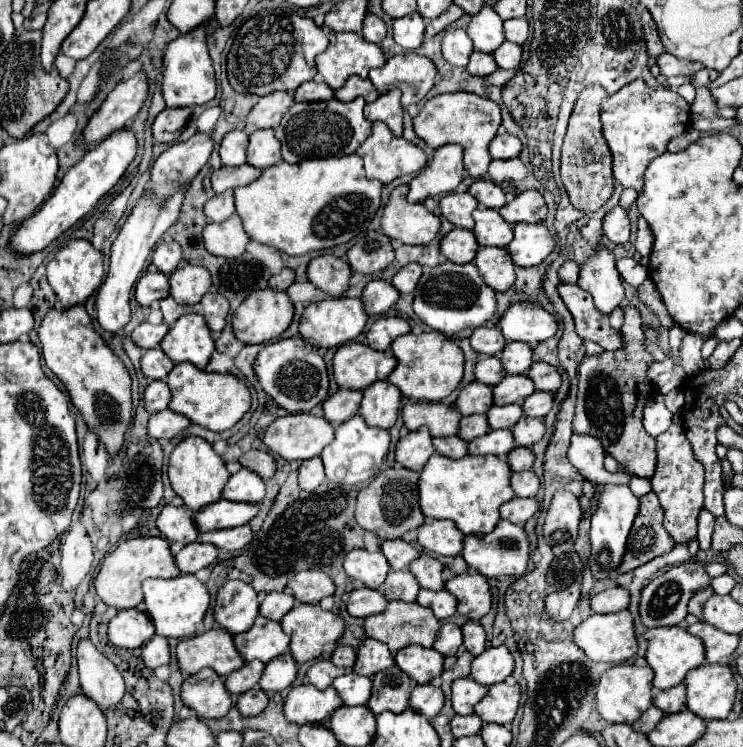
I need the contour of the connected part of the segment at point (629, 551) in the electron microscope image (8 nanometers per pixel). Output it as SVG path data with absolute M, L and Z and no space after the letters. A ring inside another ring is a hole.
M656 494L640 498L640 510L630 530L624 560L618 572L630 572L656 556L662 556L674 548L674 540L662 526L662 508Z

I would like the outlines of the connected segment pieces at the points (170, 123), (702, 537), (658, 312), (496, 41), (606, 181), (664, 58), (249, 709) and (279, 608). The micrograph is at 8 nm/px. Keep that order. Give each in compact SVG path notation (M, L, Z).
M166 108L166 110L162 110L152 124L154 140L172 144L178 138L178 134L184 130L184 126L188 124L190 114L192 114L190 108Z
M702 510L698 516L698 542L700 550L710 550L710 538L714 530L714 516L708 510Z
M646 278L646 280L638 286L638 298L640 298L640 302L658 318L658 324L660 324L660 326L664 326L666 330L670 330L670 328L675 325L673 319L670 318L670 314L668 314L668 310L666 310L666 306L664 306L664 302L662 302L660 296L658 296L658 290L656 290L652 278Z
M484 6L476 16L472 16L466 32L474 42L474 50L484 54L494 54L506 40L502 32L502 18L490 6Z
M586 86L572 110L568 132L562 146L562 182L570 196L574 208L584 212L596 212L604 206L614 192L614 176L612 176L612 154L602 136L600 124L600 104L608 98L602 86Z
M660 54L658 60L656 60L658 68L660 68L660 74L670 78L670 76L692 76L696 74L698 70L702 70L704 66L700 66L700 62L688 62L688 60L678 60L676 56L672 54Z
M252 688L244 692L236 702L236 708L240 710L242 716L256 716L264 712L264 706L268 706L268 694L260 688Z
M270 592L260 604L260 614L270 620L282 620L292 608L296 600L288 592Z

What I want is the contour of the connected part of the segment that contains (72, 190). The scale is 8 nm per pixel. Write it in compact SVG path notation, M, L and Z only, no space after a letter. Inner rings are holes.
M128 126L114 132L112 136L104 138L100 144L96 144L92 150L88 150L86 156L66 172L66 176L54 190L52 198L48 198L36 214L26 218L16 228L16 232L12 234L12 250L20 252L20 254L32 254L36 250L46 248L62 232L72 228L122 178L122 174L134 160L136 152L138 152L138 140L136 140L136 134L132 132L132 128L128 128Z

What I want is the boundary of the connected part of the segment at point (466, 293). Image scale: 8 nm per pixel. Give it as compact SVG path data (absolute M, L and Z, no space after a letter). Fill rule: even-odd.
M444 262L434 268L424 268L424 274L414 292L414 312L430 328L446 334L452 340L470 338L476 328L488 322L496 312L496 292L480 278L476 264Z

